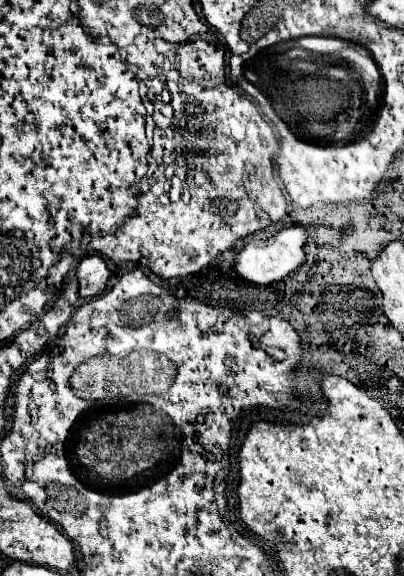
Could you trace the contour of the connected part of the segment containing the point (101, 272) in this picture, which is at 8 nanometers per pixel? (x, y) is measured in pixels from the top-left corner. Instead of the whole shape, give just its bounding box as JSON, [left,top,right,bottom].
[77,254,111,298]

